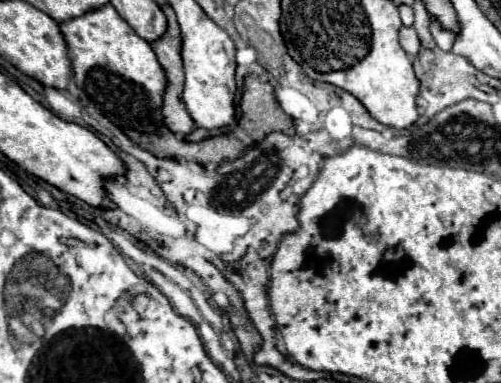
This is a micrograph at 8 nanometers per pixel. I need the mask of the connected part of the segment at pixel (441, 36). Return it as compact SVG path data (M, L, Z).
M432 18L432 36L436 40L436 44L442 48L442 50L452 50L452 44L454 44L454 34L452 32L446 32L440 28L440 24L436 22L436 18Z

